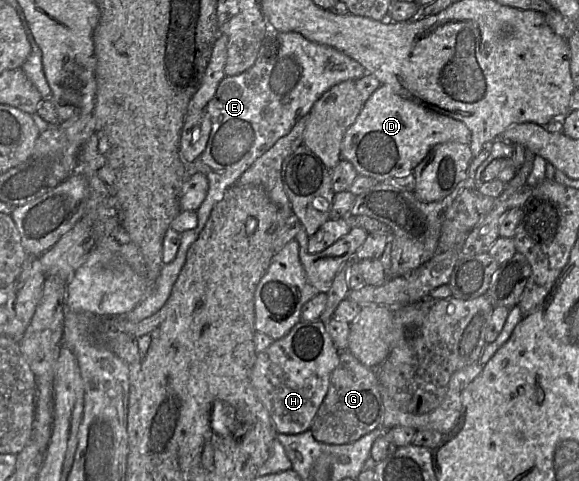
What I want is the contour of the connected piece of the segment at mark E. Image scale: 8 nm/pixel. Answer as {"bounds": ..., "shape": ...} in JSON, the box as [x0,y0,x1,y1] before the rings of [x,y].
{"bounds":[119,32,367,322],"shape":[[[274,32],[274,35],[276,46],[267,46],[267,35],[254,65],[238,75],[226,75],[206,105],[205,112],[212,123],[208,142],[204,152],[188,163],[191,174],[204,174],[209,183],[207,196],[196,211],[198,224],[180,233],[180,247],[175,259],[163,265],[154,283],[148,283],[148,295],[131,312],[119,316],[140,322],[159,311],[170,297],[185,264],[188,249],[197,240],[212,209],[222,200],[225,191],[239,182],[242,174],[258,157],[308,115],[326,91],[343,81],[356,81],[367,74],[359,62],[333,47],[309,41],[296,32]]]}

